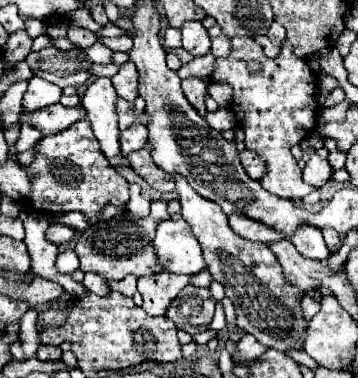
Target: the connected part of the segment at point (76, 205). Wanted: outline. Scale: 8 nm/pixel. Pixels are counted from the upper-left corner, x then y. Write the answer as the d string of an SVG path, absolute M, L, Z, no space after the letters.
M87 119L73 123L61 133L43 137L37 147L37 157L29 167L23 167L31 179L31 195L27 203L41 215L55 215L63 211L79 211L89 225L99 221L101 211L107 205L125 205L129 201L129 183L103 159L99 141L91 131Z

